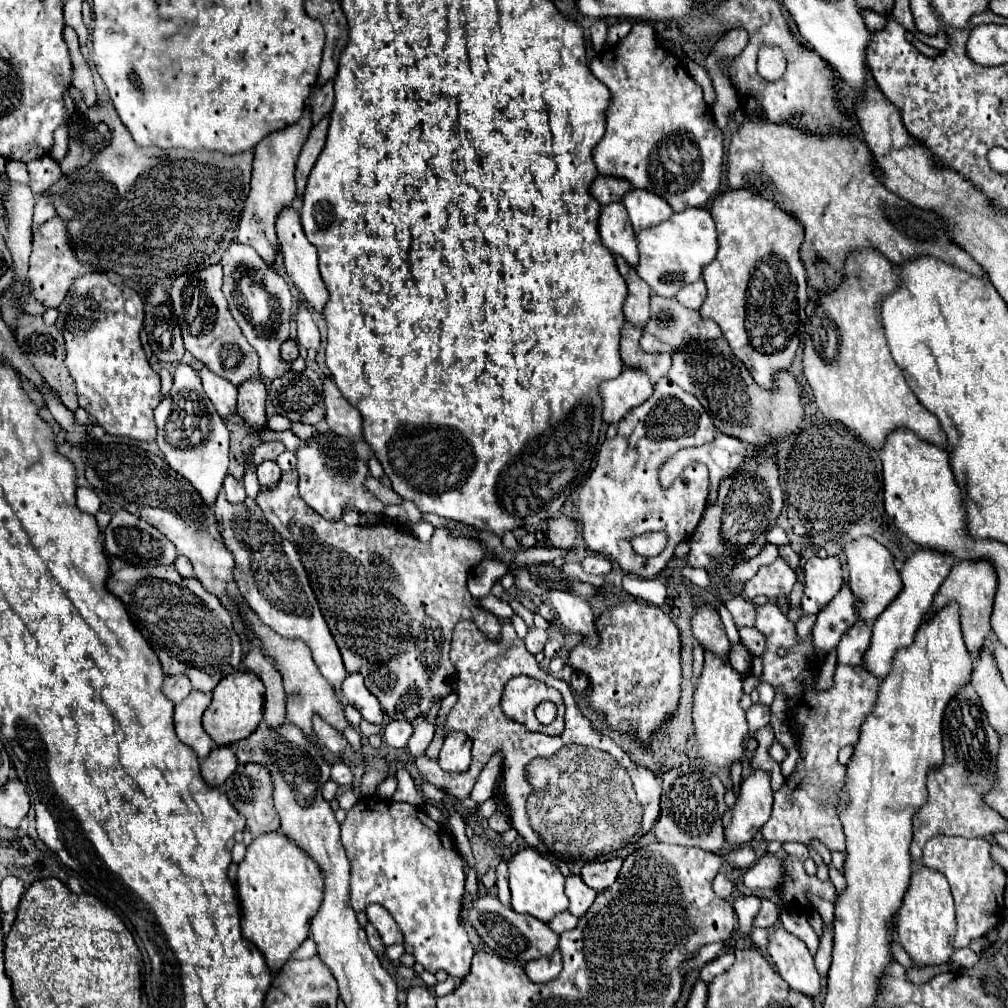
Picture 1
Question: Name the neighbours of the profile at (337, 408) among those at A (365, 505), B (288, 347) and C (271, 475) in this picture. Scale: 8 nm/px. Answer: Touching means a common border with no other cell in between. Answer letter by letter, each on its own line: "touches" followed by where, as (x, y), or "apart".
A: touches (343, 438)
B: apart
C: apart

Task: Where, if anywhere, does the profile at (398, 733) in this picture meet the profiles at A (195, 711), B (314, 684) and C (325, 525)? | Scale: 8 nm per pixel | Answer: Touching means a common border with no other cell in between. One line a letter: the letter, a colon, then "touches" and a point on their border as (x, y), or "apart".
A: apart
B: apart
C: touches (402, 719)

